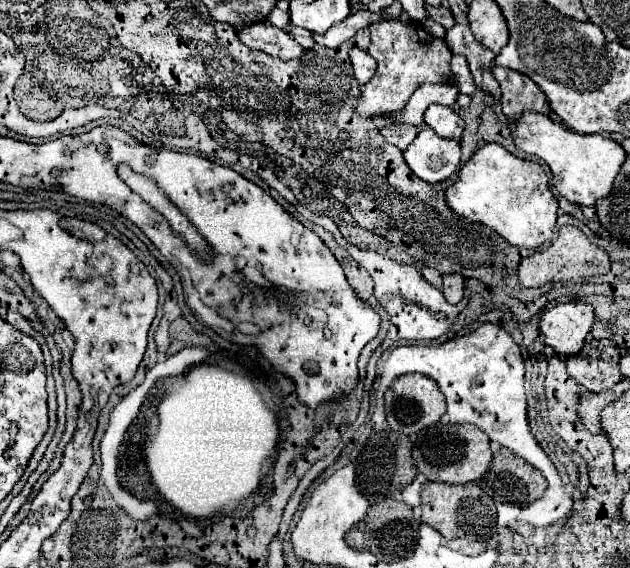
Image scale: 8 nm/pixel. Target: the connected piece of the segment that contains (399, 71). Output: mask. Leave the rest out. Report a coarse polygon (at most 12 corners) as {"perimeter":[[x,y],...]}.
{"perimeter":[[417,22],[369,26],[377,72],[359,116],[399,114],[417,86],[453,84],[453,54]]}

